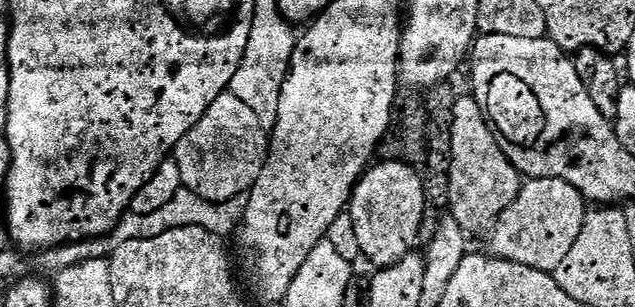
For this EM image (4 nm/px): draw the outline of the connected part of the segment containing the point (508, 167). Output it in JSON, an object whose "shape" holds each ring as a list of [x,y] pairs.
{"shape":[[[465,93],[455,100],[452,109],[453,153],[449,171],[450,218],[464,232],[491,228],[508,206],[516,200],[522,186],[519,169],[502,153],[483,106],[471,94]]]}

